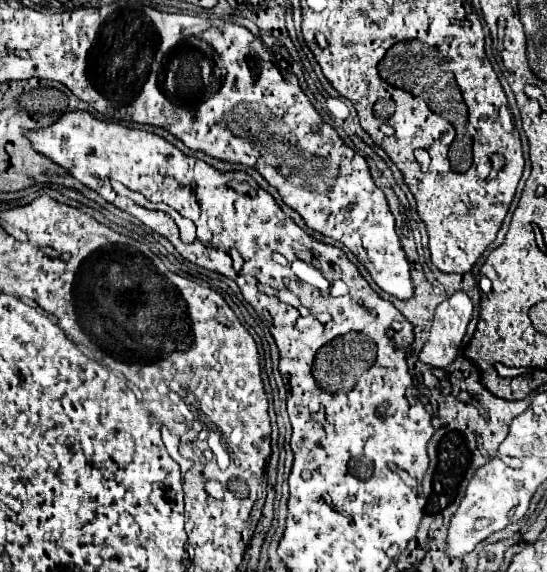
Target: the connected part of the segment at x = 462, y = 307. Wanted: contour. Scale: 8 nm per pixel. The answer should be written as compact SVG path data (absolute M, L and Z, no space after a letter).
M454 292L448 300L438 304L420 360L434 368L446 368L452 364L471 316L472 302L464 292Z

